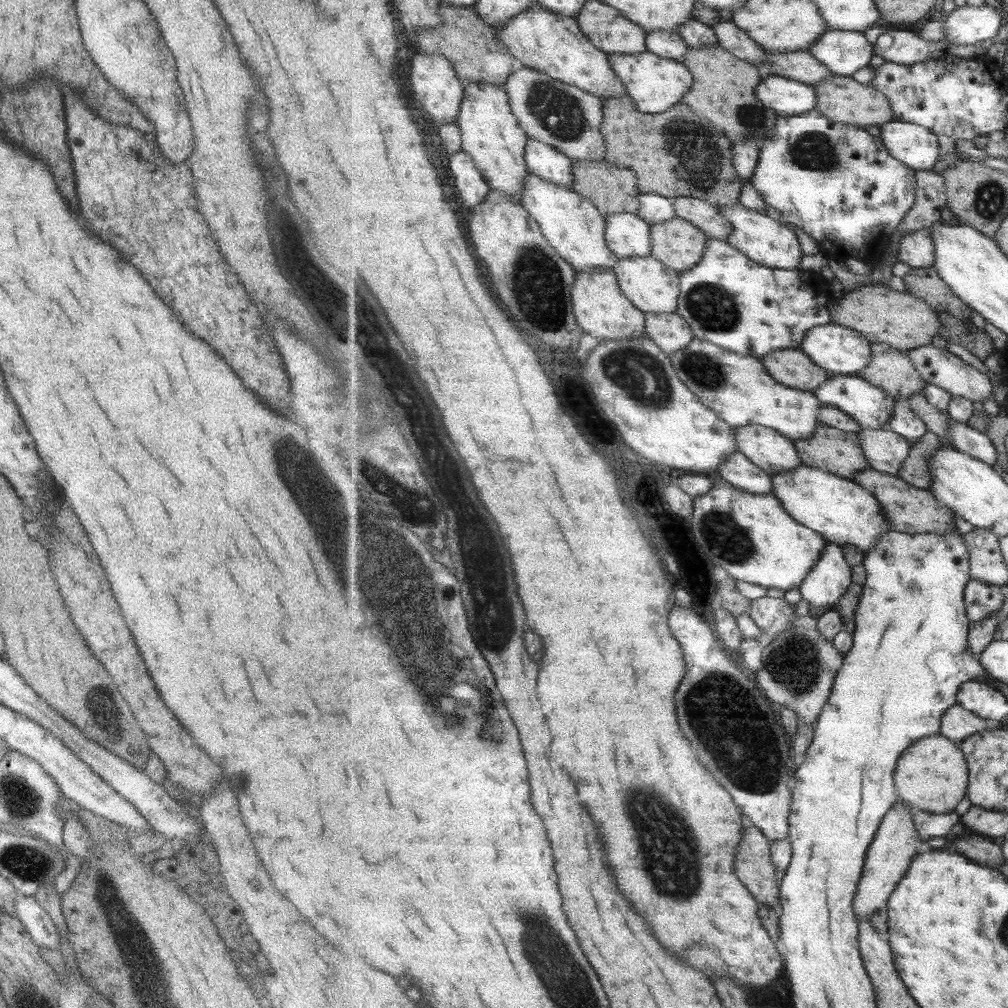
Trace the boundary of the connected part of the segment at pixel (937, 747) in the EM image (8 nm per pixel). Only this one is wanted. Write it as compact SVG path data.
M933 735L919 739L907 749L898 762L895 773L899 796L918 810L933 814L955 812L957 804L965 800L969 788L970 769L962 747L945 736Z

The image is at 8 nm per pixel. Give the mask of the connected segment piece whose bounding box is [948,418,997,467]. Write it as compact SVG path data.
M951 418L948 438L956 450L969 454L989 466L997 467L997 448L988 434L983 434L967 423Z

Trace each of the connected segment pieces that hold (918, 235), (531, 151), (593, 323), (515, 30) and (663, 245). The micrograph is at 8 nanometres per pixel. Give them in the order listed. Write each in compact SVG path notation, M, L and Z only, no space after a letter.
M930 229L904 234L899 241L898 259L912 269L927 268L935 263L935 247Z
M529 137L525 157L531 173L572 190L574 159L569 158L563 151Z
M594 267L578 272L572 288L572 301L578 325L599 341L647 336L646 313L626 297L614 269Z
M536 2L527 12L511 18L497 29L501 43L525 67L548 74L561 82L578 86L602 99L626 94L626 86L614 72L609 54L598 50L590 42L577 18L548 11Z
M675 217L650 225L655 259L679 273L694 269L703 260L708 236L687 219Z

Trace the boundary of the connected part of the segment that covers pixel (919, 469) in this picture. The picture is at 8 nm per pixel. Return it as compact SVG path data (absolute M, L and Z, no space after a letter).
M931 429L921 436L919 441L911 447L911 454L906 462L903 462L903 470L899 477L913 487L931 490L933 486L933 474L929 467L929 458L941 445L940 436Z

